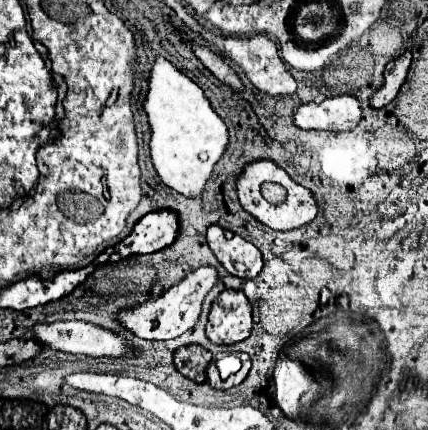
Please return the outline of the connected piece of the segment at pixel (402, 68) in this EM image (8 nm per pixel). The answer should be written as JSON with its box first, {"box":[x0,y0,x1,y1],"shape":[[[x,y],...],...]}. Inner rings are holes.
{"box":[369,52,411,108],"shape":[[[403,52],[399,58],[393,60],[391,70],[389,70],[389,64],[385,66],[385,82],[383,82],[383,86],[371,96],[371,100],[369,100],[369,104],[371,104],[373,108],[383,108],[383,106],[387,106],[387,104],[397,96],[399,88],[401,88],[403,82],[405,82],[409,64],[411,64],[411,52]]]}

